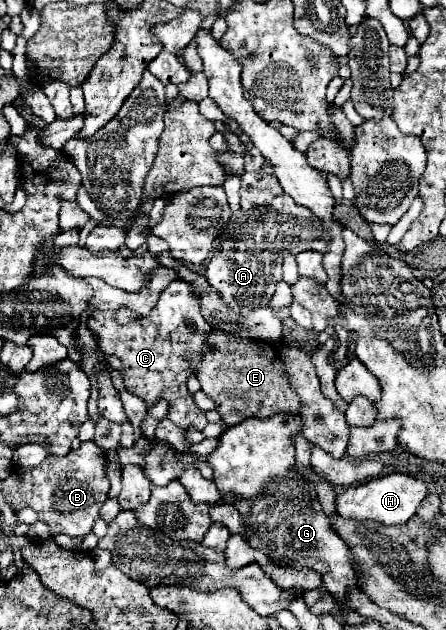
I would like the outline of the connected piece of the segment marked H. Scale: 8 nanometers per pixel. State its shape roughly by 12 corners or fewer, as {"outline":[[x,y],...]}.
{"outline":[[387,474],[345,488],[337,512],[385,526],[405,524],[429,490]]}

